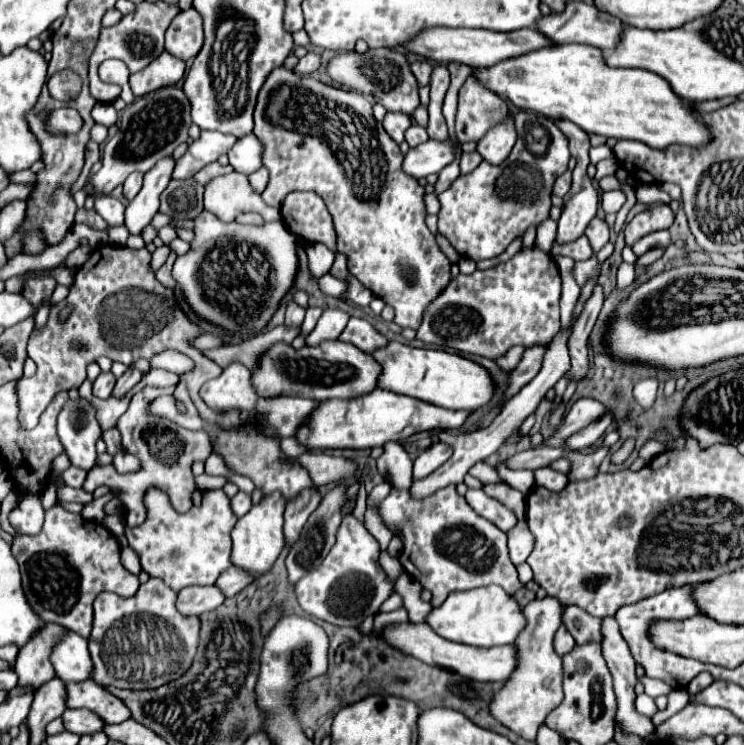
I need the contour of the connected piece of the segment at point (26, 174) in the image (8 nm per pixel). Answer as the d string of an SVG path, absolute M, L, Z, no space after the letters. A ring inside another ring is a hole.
M31 170L15 172L15 174L11 174L11 182L15 182L15 184L27 184L27 186L35 188L35 182L37 182L37 174L33 174Z

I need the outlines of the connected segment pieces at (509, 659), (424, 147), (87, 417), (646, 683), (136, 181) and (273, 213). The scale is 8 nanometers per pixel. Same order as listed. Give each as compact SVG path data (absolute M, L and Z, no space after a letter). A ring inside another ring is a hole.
M403 622L403 624L391 624L381 630L381 638L391 646L407 656L413 656L429 666L441 666L449 668L451 672L457 672L465 678L479 680L479 682L505 682L513 668L515 668L515 648L513 646L497 646L497 648L473 648L467 644L457 644L449 642L441 636L437 636L427 624L413 624L413 622Z
M429 138L427 142L407 152L403 170L413 178L425 178L433 172L441 172L447 164L455 160L455 148L457 148L457 142L453 142L451 138L443 142Z
M85 398L69 400L59 414L57 434L73 466L89 472L89 468L97 464L95 442L101 438L101 428L91 402Z
M646 675L637 677L637 682L644 686L645 694L649 694L651 698L657 698L657 696L667 696L671 692L671 688L667 688L665 682L661 680L651 679Z
M133 172L125 182L123 182L123 196L127 200L133 200L137 196L137 192L141 190L143 184L143 174L141 172Z
M239 172L219 176L205 186L205 210L223 222L233 222L243 212L259 212L265 222L281 220L279 208L265 204L261 194L251 188L247 176Z

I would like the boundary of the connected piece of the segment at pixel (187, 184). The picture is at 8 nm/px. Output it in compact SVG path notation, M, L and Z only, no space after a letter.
M195 178L171 180L161 194L159 212L171 218L197 218L203 212L203 186Z

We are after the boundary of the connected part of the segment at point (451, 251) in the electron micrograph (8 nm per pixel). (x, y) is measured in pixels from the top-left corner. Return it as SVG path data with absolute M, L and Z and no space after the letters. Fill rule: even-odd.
M437 232L435 240L437 240L437 246L441 248L441 252L449 258L449 262L451 262L451 264L457 264L457 262L461 260L461 254L459 254L451 244L449 244L449 240L445 240L445 236L443 236L443 234L439 234L439 232Z

